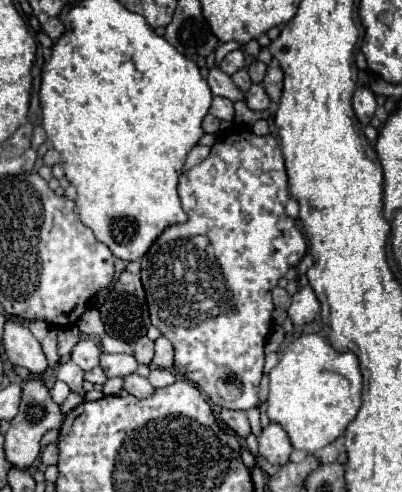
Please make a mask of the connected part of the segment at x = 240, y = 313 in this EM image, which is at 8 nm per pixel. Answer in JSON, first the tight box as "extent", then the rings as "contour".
{"extent":[141,130,307,410],"contour":[[[237,130],[237,132],[229,134],[223,142],[213,146],[207,160],[203,160],[201,164],[193,166],[191,170],[187,170],[179,176],[179,198],[181,198],[181,206],[187,212],[189,220],[185,224],[169,226],[157,238],[157,242],[149,248],[149,252],[141,258],[141,282],[143,282],[145,294],[147,294],[151,322],[153,322],[153,326],[157,326],[163,332],[163,336],[167,336],[171,340],[171,344],[175,348],[175,372],[187,376],[193,384],[197,384],[209,396],[209,400],[213,404],[217,404],[221,408],[229,408],[229,410],[249,410],[257,404],[257,390],[259,390],[259,382],[263,376],[263,364],[265,364],[263,346],[271,332],[271,312],[273,312],[271,290],[277,286],[279,278],[285,276],[287,270],[291,266],[295,266],[307,252],[307,242],[305,242],[303,234],[295,226],[295,220],[289,218],[283,208],[289,200],[289,184],[287,184],[287,170],[283,164],[283,154],[281,154],[279,142],[271,134],[255,136],[253,132],[247,132],[247,130]]]}

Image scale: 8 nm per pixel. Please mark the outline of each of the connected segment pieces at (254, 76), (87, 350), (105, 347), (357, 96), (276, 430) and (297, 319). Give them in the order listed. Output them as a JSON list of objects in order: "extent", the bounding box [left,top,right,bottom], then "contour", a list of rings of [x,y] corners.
[{"extent":[249,60,267,84],"contour":[[[255,60],[255,62],[249,66],[249,74],[251,74],[251,80],[253,80],[253,82],[261,84],[263,78],[265,78],[265,74],[267,74],[267,66],[265,66],[263,62]]]},{"extent":[71,340,101,372],"contour":[[[81,340],[81,342],[73,348],[73,352],[71,352],[71,360],[73,360],[79,368],[83,368],[85,372],[89,372],[89,370],[93,370],[95,366],[99,366],[99,354],[101,354],[101,350],[99,350],[99,346],[97,346],[93,340]]]},{"extent":[101,334,131,354],"contour":[[[107,334],[101,336],[101,350],[103,352],[127,352],[127,354],[131,354],[131,346],[127,342],[117,340],[113,336],[107,336]]]},{"extent":[353,86,377,126],"contour":[[[365,86],[357,88],[355,94],[353,94],[353,110],[355,110],[355,116],[359,118],[359,122],[363,126],[369,124],[375,108],[377,108],[377,102],[375,102],[373,92],[369,88],[365,88]]]},{"extent":[259,422,293,468],"contour":[[[271,422],[267,428],[263,428],[263,432],[259,436],[259,454],[269,464],[273,464],[275,468],[285,466],[289,462],[291,450],[293,450],[293,446],[289,442],[289,436],[279,424]]]},{"extent":[287,286,319,326],"contour":[[[311,286],[301,288],[293,296],[293,302],[291,302],[287,312],[289,312],[289,318],[293,320],[293,324],[297,324],[297,326],[313,322],[315,316],[319,314],[319,300],[317,300],[313,288]]]}]

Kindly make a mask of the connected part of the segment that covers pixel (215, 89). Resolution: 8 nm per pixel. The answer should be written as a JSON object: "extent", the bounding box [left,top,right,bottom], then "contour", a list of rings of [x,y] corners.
{"extent":[207,68,243,102],"contour":[[[211,68],[211,70],[209,70],[207,84],[209,84],[213,96],[223,96],[223,98],[229,98],[231,102],[243,100],[243,92],[239,92],[239,90],[235,88],[235,84],[231,82],[231,78],[229,78],[225,72],[221,72],[219,68]]]}

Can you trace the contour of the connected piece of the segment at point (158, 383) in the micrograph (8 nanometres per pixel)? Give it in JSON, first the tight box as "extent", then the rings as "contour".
{"extent":[149,368,177,388],"contour":[[[151,368],[151,374],[149,374],[149,382],[155,386],[155,388],[163,388],[163,386],[169,386],[177,380],[177,376],[171,372],[171,370],[163,370],[163,368]]]}

